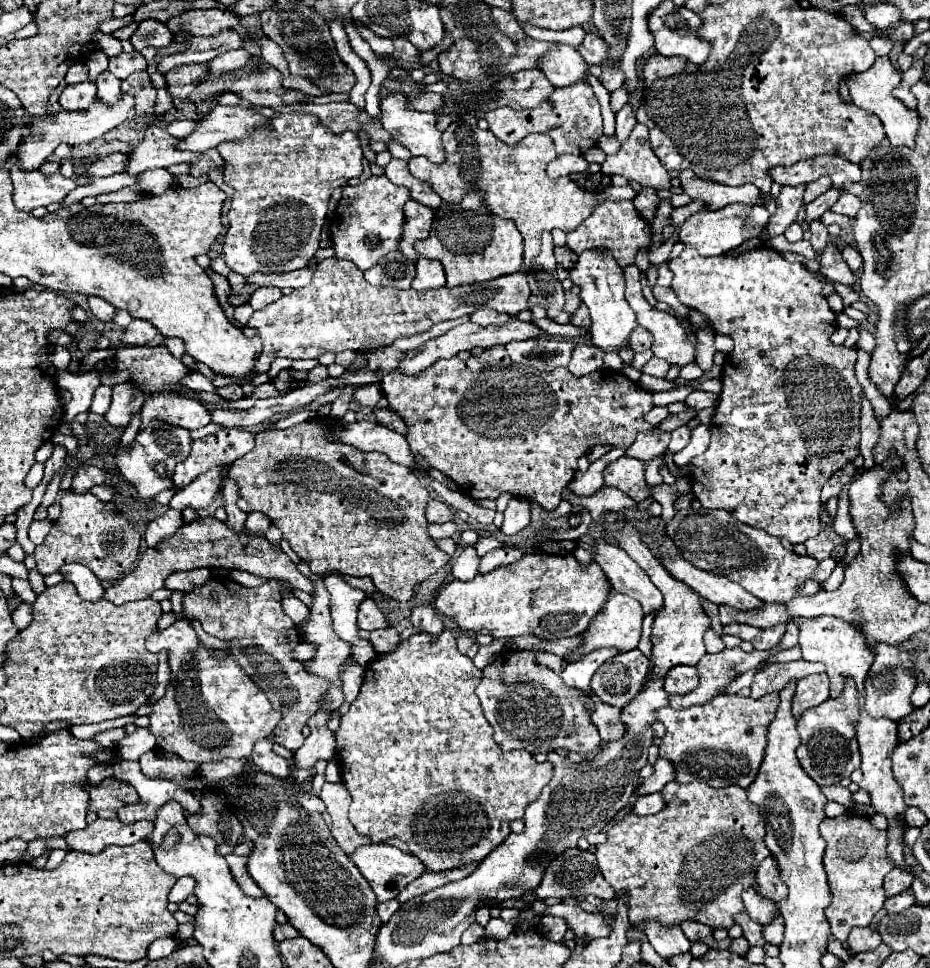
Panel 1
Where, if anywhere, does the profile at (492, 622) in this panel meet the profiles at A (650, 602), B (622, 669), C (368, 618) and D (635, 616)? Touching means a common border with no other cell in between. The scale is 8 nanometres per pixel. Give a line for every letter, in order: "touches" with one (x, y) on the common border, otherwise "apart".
A: touches (603, 572)
B: apart
C: apart
D: touches (596, 614)

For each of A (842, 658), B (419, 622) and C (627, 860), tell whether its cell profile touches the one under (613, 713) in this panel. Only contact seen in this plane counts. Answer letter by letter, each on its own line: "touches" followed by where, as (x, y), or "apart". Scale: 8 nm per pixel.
A: apart
B: apart
C: apart

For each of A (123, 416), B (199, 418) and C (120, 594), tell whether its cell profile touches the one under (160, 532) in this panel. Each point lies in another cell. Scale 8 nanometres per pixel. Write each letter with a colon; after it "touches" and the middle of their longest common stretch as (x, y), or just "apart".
A: apart
B: apart
C: touches (164, 540)

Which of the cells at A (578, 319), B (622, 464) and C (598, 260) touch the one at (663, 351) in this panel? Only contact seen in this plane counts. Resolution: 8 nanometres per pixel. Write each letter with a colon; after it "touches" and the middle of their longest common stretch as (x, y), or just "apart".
A: apart
B: apart
C: touches (626, 298)

